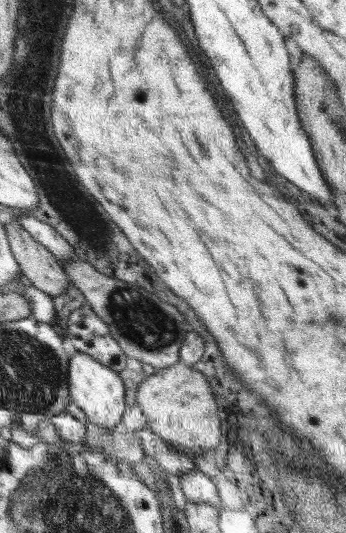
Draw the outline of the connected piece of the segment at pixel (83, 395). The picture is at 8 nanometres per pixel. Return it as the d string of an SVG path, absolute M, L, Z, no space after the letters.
M74 351L74 358L70 360L70 395L72 400L85 412L89 424L96 424L100 428L114 428L124 415L123 380L113 369L94 360L88 353Z

